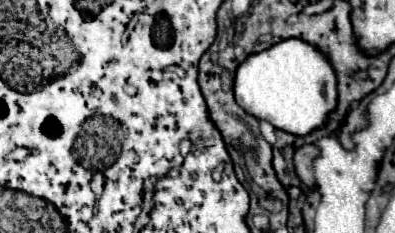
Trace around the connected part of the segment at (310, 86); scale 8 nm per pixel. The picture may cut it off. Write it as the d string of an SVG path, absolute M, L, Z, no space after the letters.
M289 38L273 48L249 56L235 74L235 100L251 116L273 124L273 128L307 136L325 126L329 114L337 108L337 78L329 60L303 40Z

